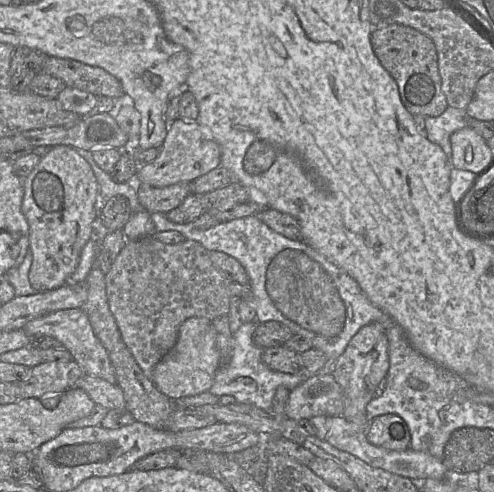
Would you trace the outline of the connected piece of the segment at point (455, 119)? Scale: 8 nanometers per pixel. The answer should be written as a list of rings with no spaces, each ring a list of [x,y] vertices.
[[[450,106],[442,115],[426,118],[426,138],[442,148],[451,164],[452,146],[450,138],[453,133],[467,127],[467,119],[466,110]]]

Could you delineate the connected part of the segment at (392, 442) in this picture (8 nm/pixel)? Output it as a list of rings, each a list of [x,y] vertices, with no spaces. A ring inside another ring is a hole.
[[[386,414],[368,422],[368,442],[391,451],[405,451],[410,448],[411,435],[405,421],[393,414]]]

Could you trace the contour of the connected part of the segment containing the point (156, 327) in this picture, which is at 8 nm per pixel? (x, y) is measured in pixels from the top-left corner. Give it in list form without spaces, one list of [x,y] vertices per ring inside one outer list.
[[[154,237],[127,241],[106,275],[106,293],[109,308],[115,317],[122,339],[146,377],[151,379],[157,363],[175,345],[181,324],[191,317],[204,317],[211,321],[216,332],[216,347],[220,367],[226,366],[233,352],[233,333],[229,326],[230,298],[222,273],[213,265],[209,251],[194,240],[176,245],[164,244]]]

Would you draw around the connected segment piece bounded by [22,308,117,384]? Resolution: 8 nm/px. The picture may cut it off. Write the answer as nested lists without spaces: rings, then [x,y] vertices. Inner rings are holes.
[[[82,308],[57,310],[29,321],[22,328],[30,337],[51,336],[57,339],[70,352],[85,375],[117,384],[117,379],[108,353],[101,341],[94,334],[87,314]]]

